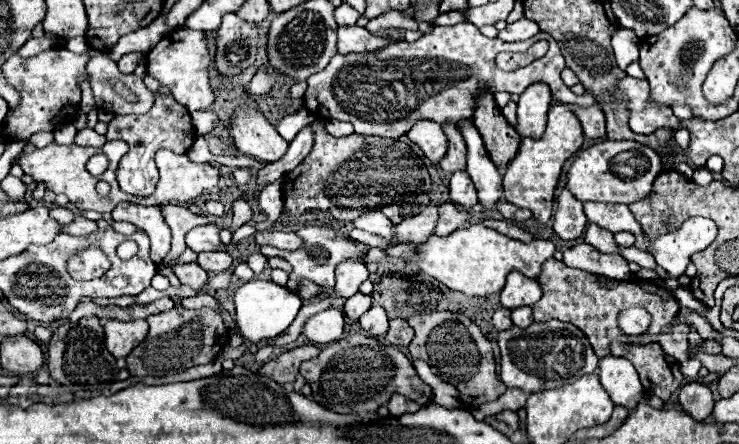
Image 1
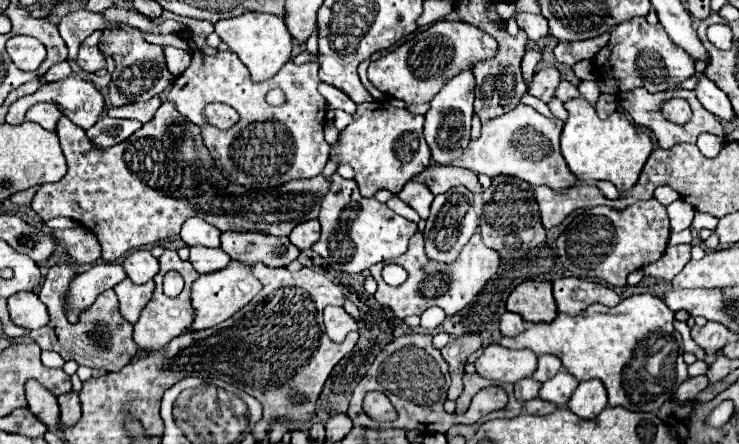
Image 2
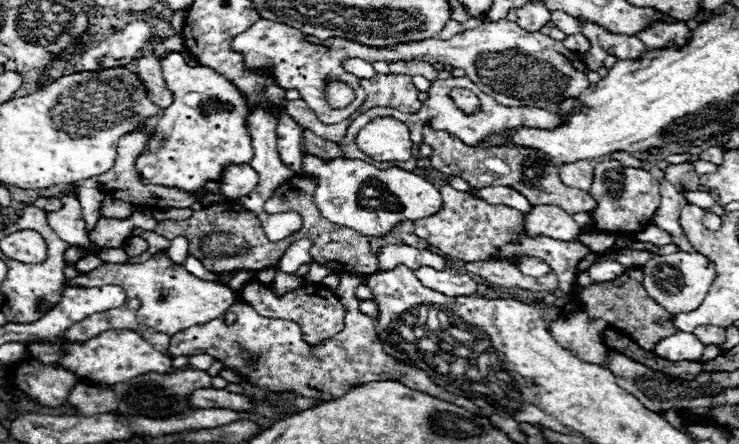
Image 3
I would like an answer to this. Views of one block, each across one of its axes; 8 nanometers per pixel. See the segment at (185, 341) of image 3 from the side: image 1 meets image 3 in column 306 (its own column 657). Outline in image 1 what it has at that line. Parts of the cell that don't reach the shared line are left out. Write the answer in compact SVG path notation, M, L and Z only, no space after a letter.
M612 342L610 354L626 358L636 366L646 394L668 400L670 394L682 386L684 376L678 368L678 362L664 354L656 342L644 346Z

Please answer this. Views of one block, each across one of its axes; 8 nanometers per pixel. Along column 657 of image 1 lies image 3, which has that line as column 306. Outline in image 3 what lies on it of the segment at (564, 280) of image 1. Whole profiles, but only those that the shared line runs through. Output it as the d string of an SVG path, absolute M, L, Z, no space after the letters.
M250 280L248 284L244 284L240 294L242 294L242 300L248 302L250 306L254 306L256 312L260 312L262 316L296 322L302 328L302 339L310 345L328 340L344 328L344 306L340 304L338 296L320 282L318 284L304 284L300 290L286 292L284 296L278 298L274 294L272 286L262 286L258 280Z

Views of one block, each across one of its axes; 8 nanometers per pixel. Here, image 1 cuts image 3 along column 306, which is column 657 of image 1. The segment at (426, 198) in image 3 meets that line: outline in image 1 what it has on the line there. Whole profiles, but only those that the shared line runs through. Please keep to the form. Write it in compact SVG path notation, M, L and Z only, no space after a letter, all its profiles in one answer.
M604 140L584 150L568 170L566 188L582 202L610 202L610 204L632 204L648 198L652 182L662 172L660 154L652 148L632 140Z

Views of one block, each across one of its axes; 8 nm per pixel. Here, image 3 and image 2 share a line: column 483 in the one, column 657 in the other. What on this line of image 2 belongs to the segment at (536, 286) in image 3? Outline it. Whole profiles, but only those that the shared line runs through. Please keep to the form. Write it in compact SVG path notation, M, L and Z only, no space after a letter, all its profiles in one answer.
M678 244L678 246L668 246L664 256L660 260L656 260L654 264L644 266L644 274L652 276L652 278L662 278L662 280L672 280L682 268L684 264L690 262L690 250L692 244Z

